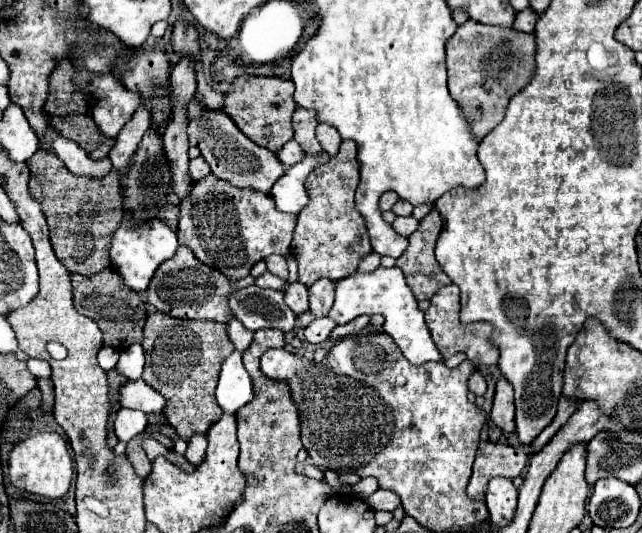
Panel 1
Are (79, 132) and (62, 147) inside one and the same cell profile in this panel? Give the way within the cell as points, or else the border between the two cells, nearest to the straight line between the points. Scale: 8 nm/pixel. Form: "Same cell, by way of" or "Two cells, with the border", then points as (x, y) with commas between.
Two cells, with the border (49, 123), (52, 123), (52, 126), (62, 136), (77, 142), (80, 148), (84, 149), (88, 158), (103, 160), (109, 157)

